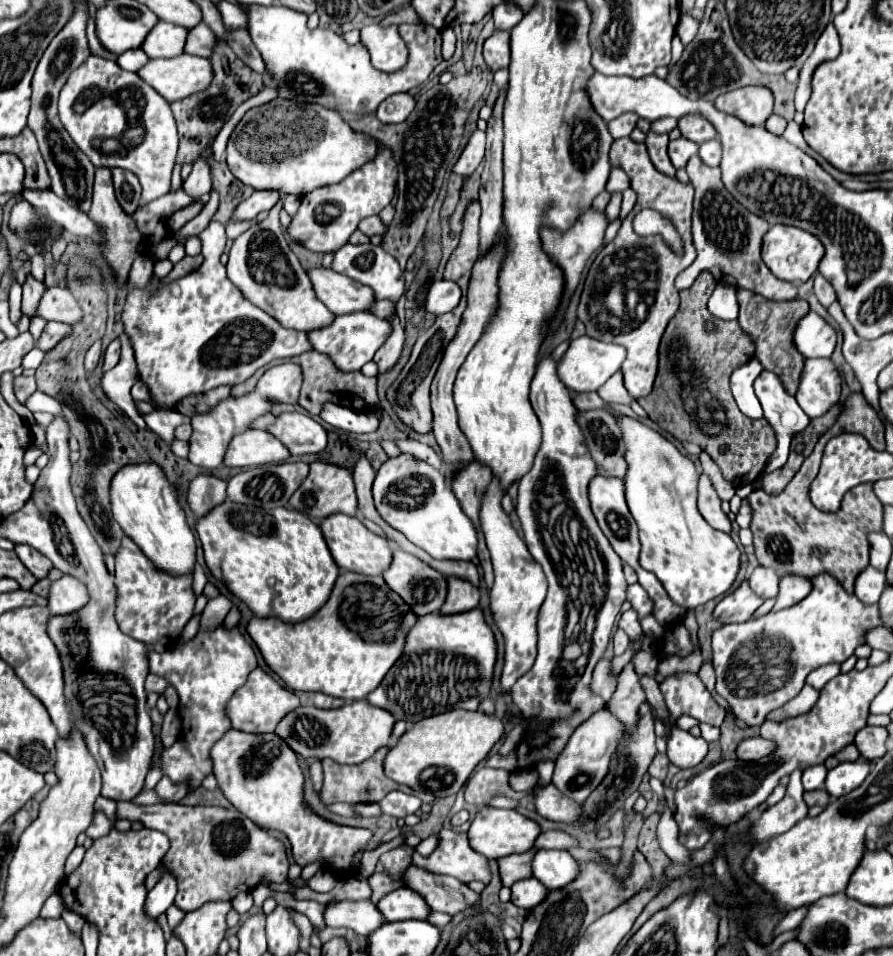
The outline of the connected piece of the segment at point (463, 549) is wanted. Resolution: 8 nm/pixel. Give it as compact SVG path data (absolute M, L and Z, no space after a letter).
M410 454L390 458L378 470L372 494L380 518L394 530L402 532L412 544L420 546L432 558L472 560L476 556L476 528L460 510L460 502L456 502L446 478L430 464L416 460Z

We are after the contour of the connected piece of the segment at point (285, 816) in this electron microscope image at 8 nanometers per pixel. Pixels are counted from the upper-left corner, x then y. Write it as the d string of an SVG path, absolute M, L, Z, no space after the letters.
M230 728L210 750L212 772L216 776L218 788L234 804L238 812L254 820L256 824L272 830L280 830L288 836L294 848L294 860L300 866L314 862L316 858L328 866L332 872L350 876L350 862L354 852L364 850L364 844L372 838L372 832L338 826L322 820L306 808L302 802L304 774L298 766L298 758L274 732L270 734L244 734Z

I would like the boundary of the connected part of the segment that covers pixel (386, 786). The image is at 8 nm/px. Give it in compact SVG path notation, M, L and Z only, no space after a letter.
M380 748L372 758L368 758L368 762L362 762L360 766L340 766L336 762L330 760L322 760L322 768L324 768L324 786L320 790L320 798L324 804L334 804L334 802L348 802L348 804L358 804L358 802L380 802L388 792L392 790L400 790L406 794L416 796L416 792L412 792L408 786L396 784L392 782L382 768L382 762L388 754L388 748Z

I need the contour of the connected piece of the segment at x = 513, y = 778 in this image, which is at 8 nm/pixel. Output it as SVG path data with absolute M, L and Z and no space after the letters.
M516 770L510 774L510 788L516 792L526 792L532 790L538 782L538 772L536 770Z

